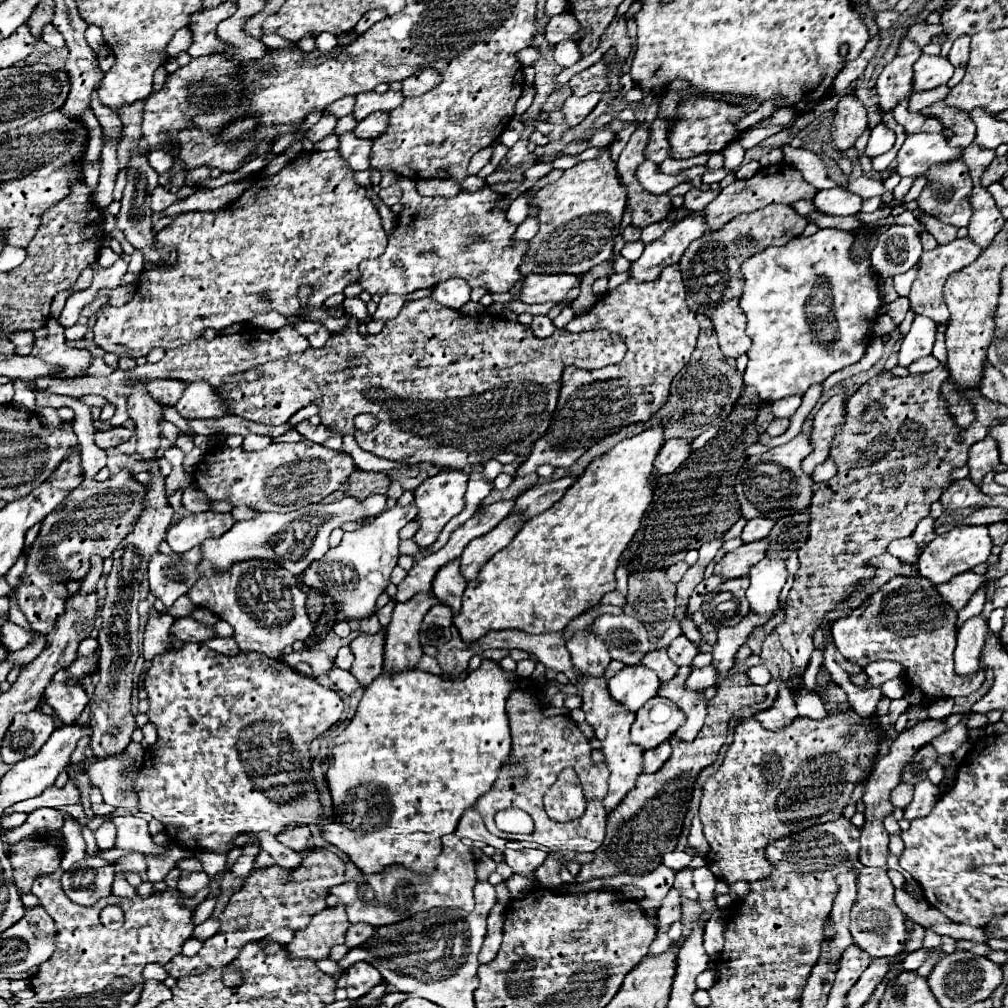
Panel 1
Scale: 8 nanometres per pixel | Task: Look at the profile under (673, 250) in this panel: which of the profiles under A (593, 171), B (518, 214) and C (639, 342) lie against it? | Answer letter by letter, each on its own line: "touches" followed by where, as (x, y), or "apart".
A: apart
B: apart
C: touches (656, 277)

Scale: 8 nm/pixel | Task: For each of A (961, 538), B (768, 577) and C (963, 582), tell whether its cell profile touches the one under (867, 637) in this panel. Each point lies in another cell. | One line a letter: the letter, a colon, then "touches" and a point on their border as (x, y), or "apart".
A: touches (928, 579)
B: apart
C: touches (945, 600)

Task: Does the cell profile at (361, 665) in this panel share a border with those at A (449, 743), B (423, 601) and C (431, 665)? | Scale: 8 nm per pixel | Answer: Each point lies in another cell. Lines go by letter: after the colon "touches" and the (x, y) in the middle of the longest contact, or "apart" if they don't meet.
A: touches (374, 678)
B: touches (383, 649)
C: apart

